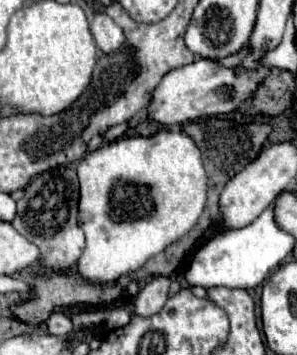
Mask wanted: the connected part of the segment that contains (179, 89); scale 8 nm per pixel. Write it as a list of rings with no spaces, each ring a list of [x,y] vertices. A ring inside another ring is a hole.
[[[195,60],[191,66],[171,70],[163,76],[163,80],[153,90],[147,116],[149,120],[159,122],[163,126],[175,126],[197,120],[201,116],[227,114],[237,110],[241,102],[255,92],[259,82],[259,72],[247,72],[243,68],[221,68],[215,60]]]

